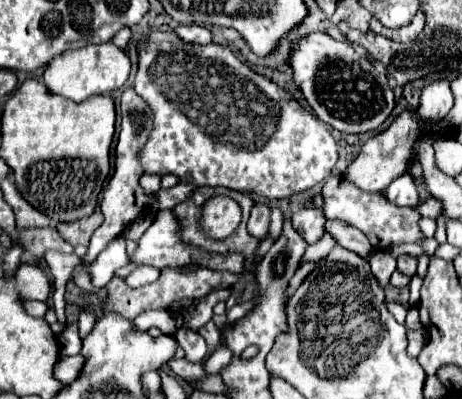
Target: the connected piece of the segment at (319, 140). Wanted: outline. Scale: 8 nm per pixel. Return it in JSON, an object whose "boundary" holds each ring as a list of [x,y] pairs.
{"boundary":[[[150,32],[136,44],[138,72],[134,90],[154,110],[154,130],[142,150],[146,172],[176,174],[196,186],[224,186],[266,198],[286,198],[324,182],[338,160],[338,150],[326,124],[302,108],[284,88],[252,72],[228,48],[218,44],[188,44],[174,32]]]}

